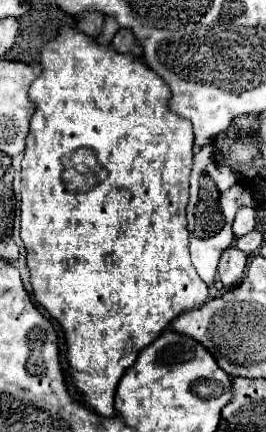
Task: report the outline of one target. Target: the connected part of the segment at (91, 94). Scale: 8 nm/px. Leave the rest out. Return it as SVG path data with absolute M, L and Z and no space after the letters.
M60 26L56 36L46 42L40 52L42 74L32 82L28 96L36 106L36 112L30 120L30 132L26 138L26 150L22 160L22 220L20 220L20 238L26 248L26 264L30 268L34 298L46 312L60 322L66 332L68 344L68 362L72 368L72 382L84 394L84 400L90 408L94 408L102 416L114 416L114 392L116 384L126 372L128 366L134 364L138 352L152 344L168 324L180 316L182 312L200 308L208 300L208 286L196 274L190 254L188 254L188 228L186 228L186 206L188 206L188 186L192 172L192 144L194 132L192 124L174 112L168 112L168 84L144 64L138 56L124 56L120 52L112 52L110 44L96 44L96 40L88 40L88 36L80 36L76 26Z

